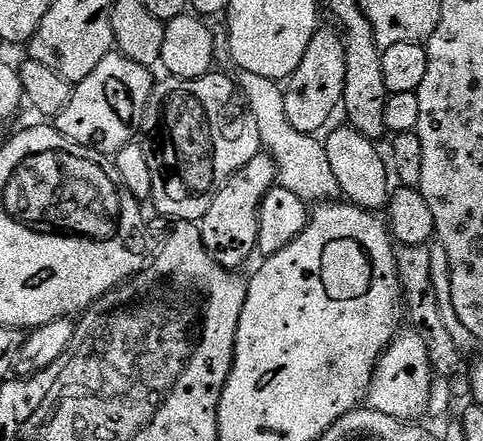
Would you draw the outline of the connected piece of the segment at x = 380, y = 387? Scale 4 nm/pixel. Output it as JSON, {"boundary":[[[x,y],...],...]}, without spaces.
{"boundary":[[[413,331],[399,332],[378,360],[371,377],[370,389],[365,404],[380,411],[380,415],[392,415],[392,419],[407,423],[426,417],[429,393],[435,378],[434,369],[428,359],[428,351],[420,335]]]}

